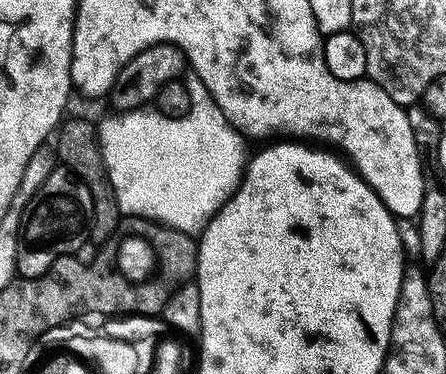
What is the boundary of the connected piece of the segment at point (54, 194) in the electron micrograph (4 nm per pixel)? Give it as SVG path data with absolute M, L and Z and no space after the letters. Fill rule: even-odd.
M63 167L55 168L23 209L17 239L16 274L19 277L39 277L59 257L78 254L79 248L88 244L90 224L89 191L74 173Z

